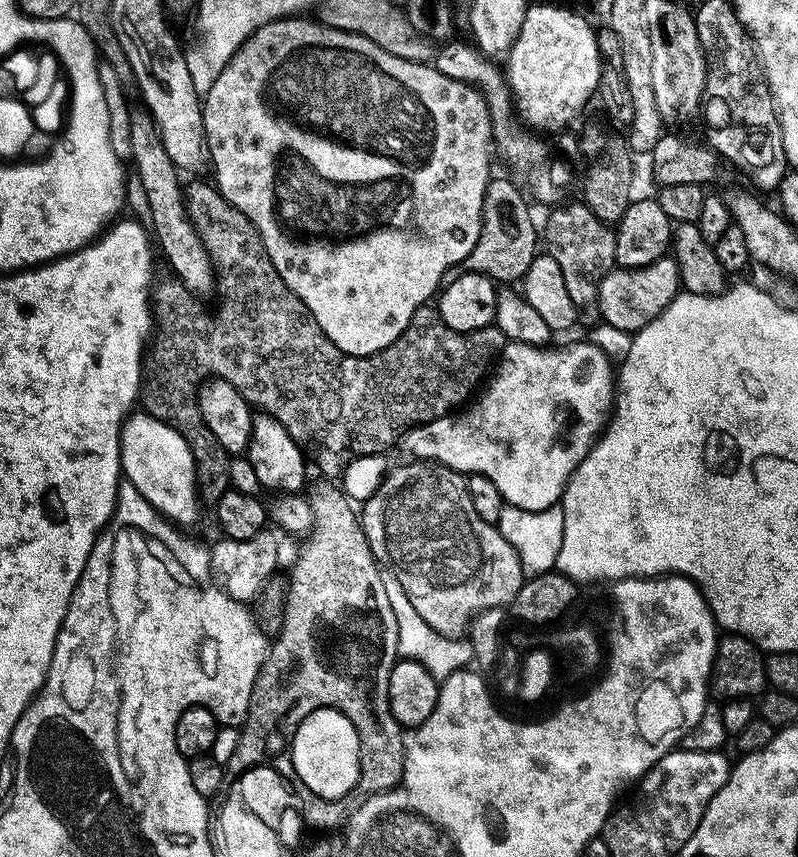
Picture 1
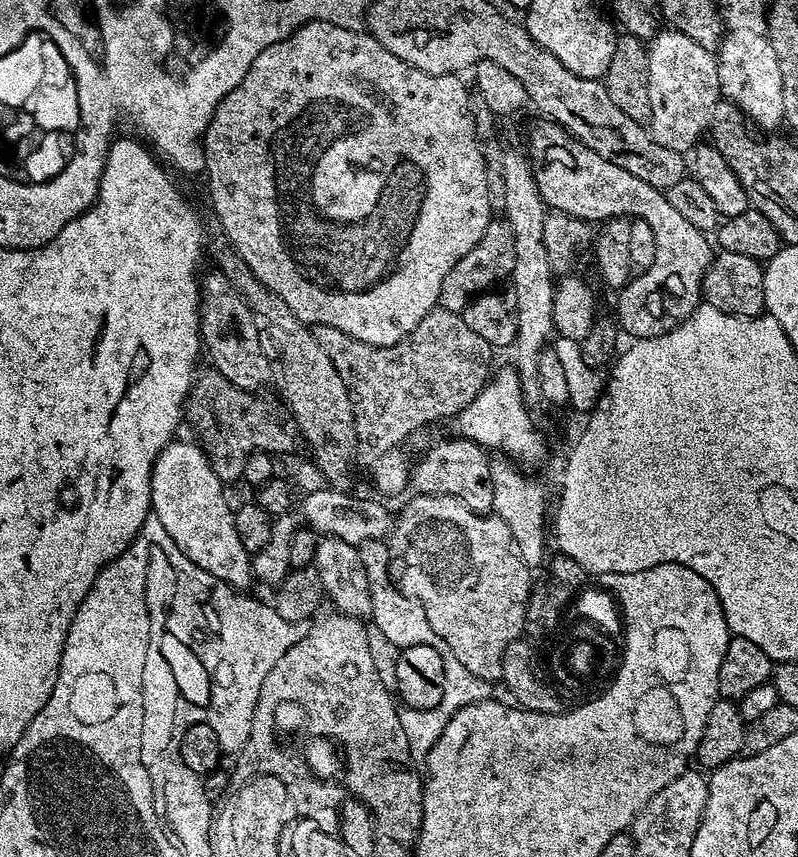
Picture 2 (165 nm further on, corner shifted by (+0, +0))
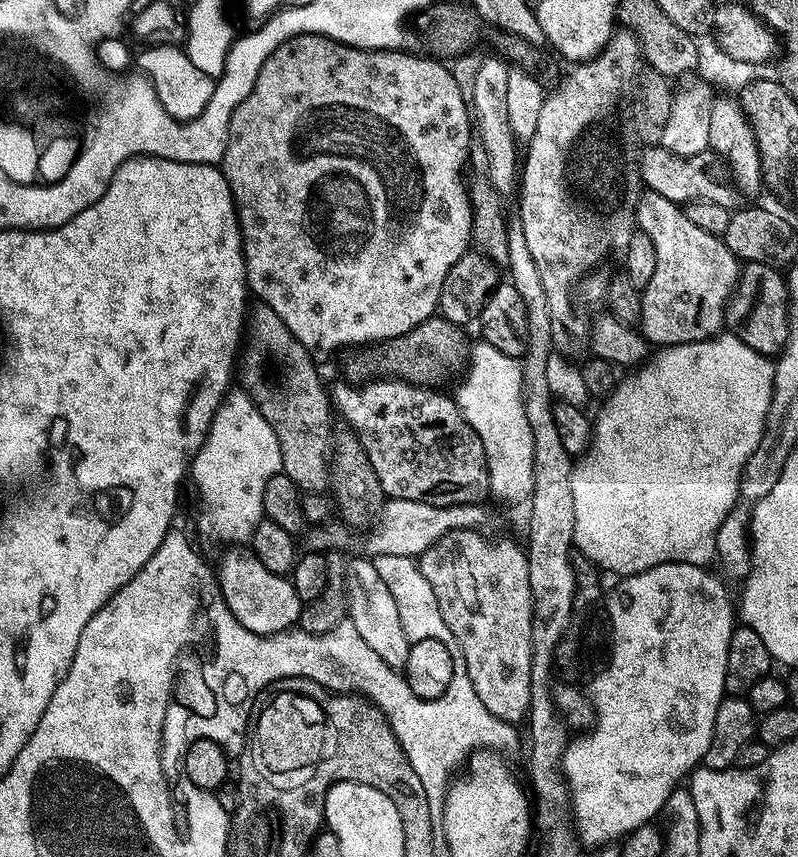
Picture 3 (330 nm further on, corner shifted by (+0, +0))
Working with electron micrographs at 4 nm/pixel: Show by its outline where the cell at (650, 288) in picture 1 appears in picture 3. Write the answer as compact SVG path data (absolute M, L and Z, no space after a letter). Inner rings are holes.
M645 191L641 195L636 223L639 231L645 232L650 242L654 242L654 250L658 250L658 267L654 269L654 278L650 278L650 286L646 286L640 293L642 318L639 327L648 344L675 346L710 340L721 335L726 328L725 312L742 273L741 261L724 245L721 237L706 234L706 230L698 230L681 205L670 202L670 198L662 198L662 194L657 192Z

